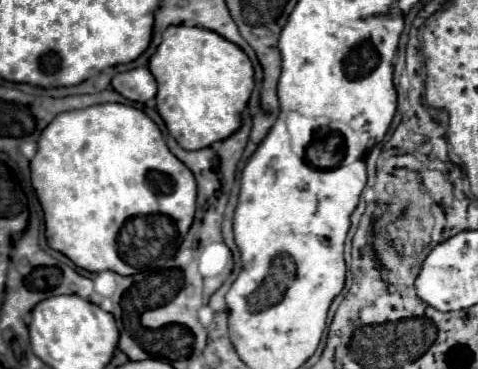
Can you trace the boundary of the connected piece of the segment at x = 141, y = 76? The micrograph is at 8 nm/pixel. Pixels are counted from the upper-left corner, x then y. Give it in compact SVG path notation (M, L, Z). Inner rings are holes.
M145 66L127 70L127 72L119 72L111 84L121 96L125 96L127 100L133 100L133 102L145 104L147 100L155 98L155 94L157 94L155 78L151 76L149 68L145 68Z

